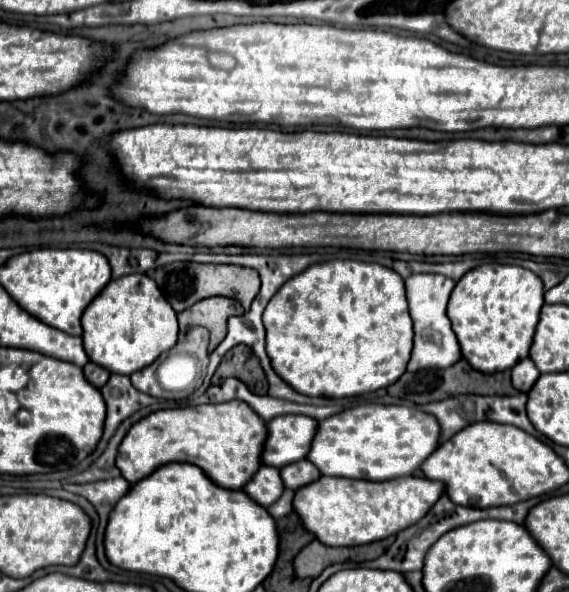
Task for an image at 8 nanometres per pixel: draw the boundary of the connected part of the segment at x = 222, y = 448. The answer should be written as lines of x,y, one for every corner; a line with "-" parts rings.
228,401
218,405
198,405
184,409
162,409
146,415
130,427
118,447
116,467
126,481
136,483
166,463
192,463
202,467
206,477
222,489
242,489
258,471
266,421
246,403

